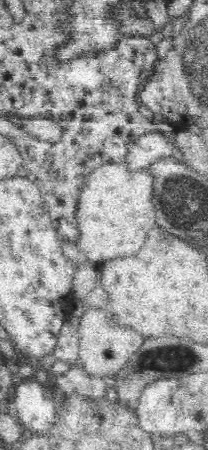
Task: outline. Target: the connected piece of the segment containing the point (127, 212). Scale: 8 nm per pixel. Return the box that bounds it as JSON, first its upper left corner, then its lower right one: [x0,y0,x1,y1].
[77,161,157,262]

